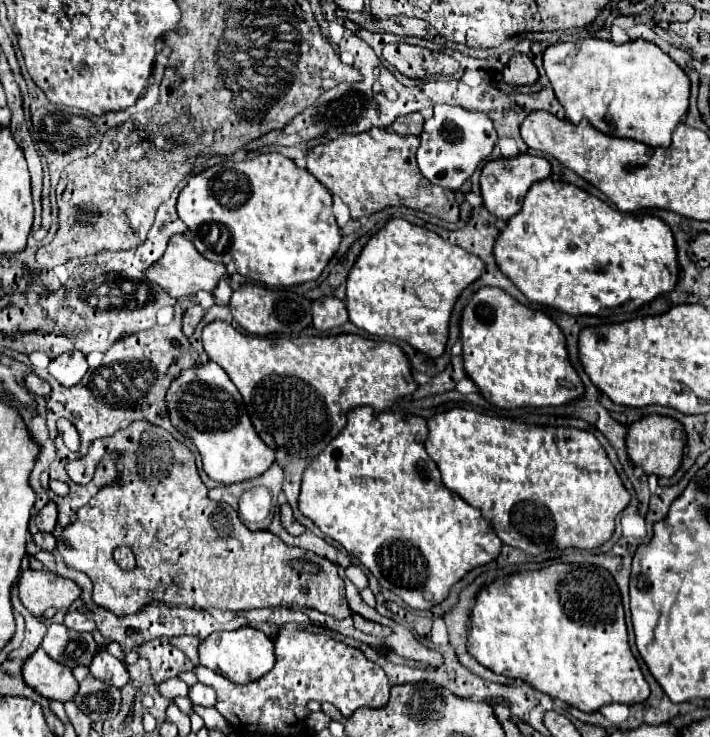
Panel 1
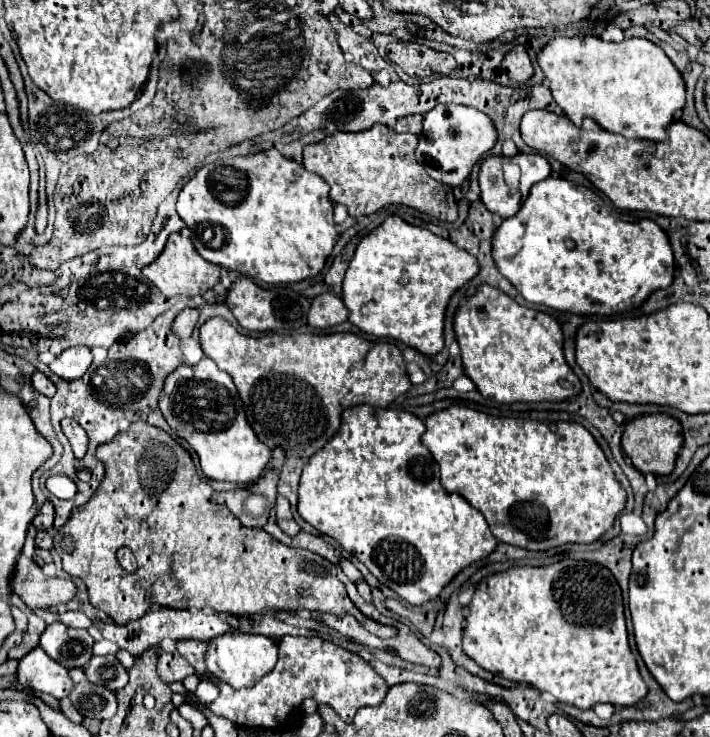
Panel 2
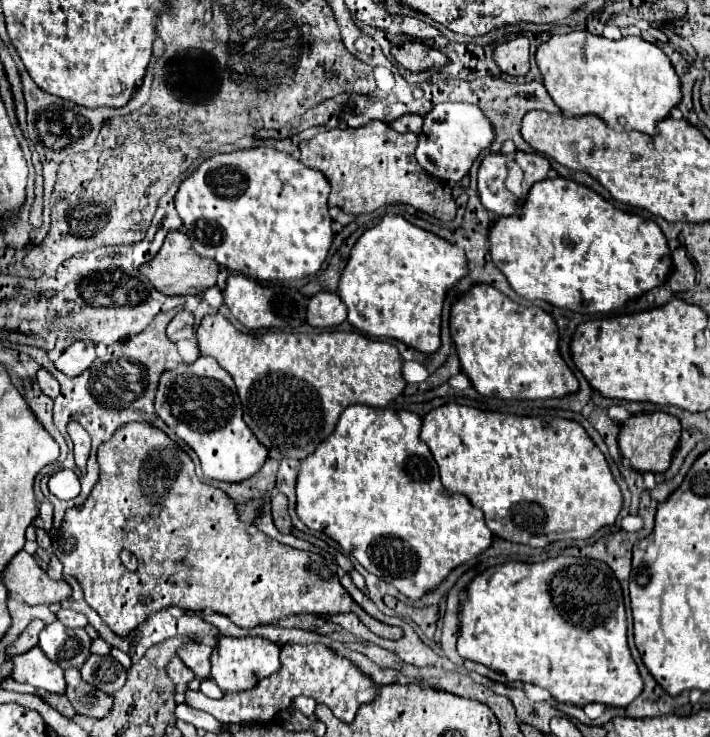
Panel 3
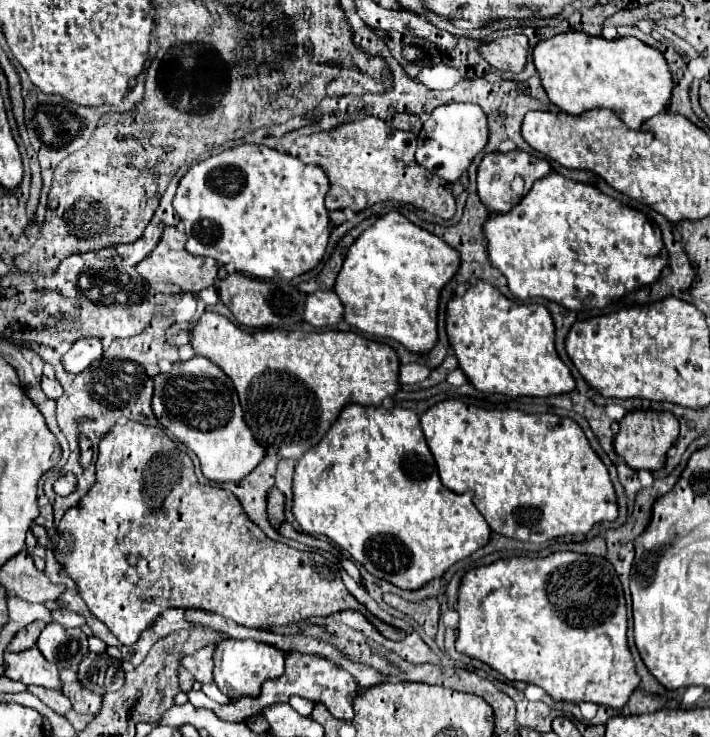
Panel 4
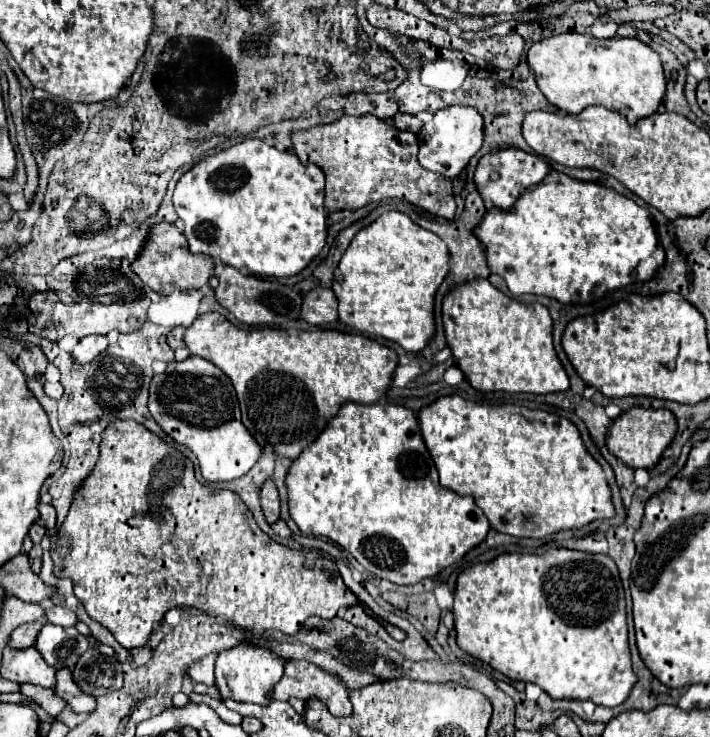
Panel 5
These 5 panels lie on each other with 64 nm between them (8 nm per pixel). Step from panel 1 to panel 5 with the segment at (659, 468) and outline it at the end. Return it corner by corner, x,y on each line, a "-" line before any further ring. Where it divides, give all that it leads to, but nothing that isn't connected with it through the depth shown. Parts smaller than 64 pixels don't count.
630,408
620,418
614,420
612,430
608,434
608,450
616,454
630,468
652,468
662,458
662,452
670,446
678,430
676,418
670,410
654,410
654,408

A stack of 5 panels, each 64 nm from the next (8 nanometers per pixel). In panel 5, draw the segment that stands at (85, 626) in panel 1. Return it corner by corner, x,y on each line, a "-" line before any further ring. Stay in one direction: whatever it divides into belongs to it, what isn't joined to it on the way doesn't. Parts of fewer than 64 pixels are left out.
54,606
54,608
46,610
46,622
68,628
68,626
76,626
78,618
76,618
76,614
72,610
62,608
62,606

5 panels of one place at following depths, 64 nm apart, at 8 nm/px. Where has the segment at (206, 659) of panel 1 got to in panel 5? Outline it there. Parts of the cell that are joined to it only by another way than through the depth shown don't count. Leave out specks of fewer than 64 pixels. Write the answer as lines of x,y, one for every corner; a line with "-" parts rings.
240,644
228,648
216,658
216,688
224,698
232,698
236,702
254,702
266,706
270,700
266,698
268,690
282,678
284,674
284,658
276,656
272,650
252,644

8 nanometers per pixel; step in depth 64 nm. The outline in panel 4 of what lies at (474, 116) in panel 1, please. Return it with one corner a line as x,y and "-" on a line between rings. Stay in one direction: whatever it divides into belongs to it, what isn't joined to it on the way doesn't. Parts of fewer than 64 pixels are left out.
444,104
430,112
418,134
416,162
446,182
456,182
472,164
474,156
488,144
488,120
476,104

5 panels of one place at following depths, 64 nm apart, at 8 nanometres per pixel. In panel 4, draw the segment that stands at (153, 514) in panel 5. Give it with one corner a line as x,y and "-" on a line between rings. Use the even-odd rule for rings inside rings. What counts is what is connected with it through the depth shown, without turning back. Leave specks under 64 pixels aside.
126,422
120,426
114,426
110,430
110,434
106,438
100,440
100,452
98,452
98,462
96,462
96,484
90,488
90,492
86,494
86,498
80,500
78,506
70,508
60,526
56,528
56,534
52,536
52,552
56,556
56,560
62,564
64,572
78,584
80,596
84,598
84,602
88,604
90,612
100,618
110,632
122,642
122,644
134,644
140,638
140,630
144,630
144,626
148,626
148,622
152,622
152,618
158,618
166,608
200,608
200,610
208,610
208,612
216,612
222,614
224,618
234,620
240,626
248,626
248,628
270,628
270,626
282,626
282,624
292,624
292,622
300,622
304,618
310,616
330,616
342,610
360,610
362,614
368,614
368,610
364,610
364,606
360,606
352,594
348,594
346,586
342,584
338,566
332,564
330,560
326,560
322,554
318,552
300,552
296,548
290,548
282,542
270,540
250,518
248,514
242,510
238,498
224,488
218,486
200,486
196,476
194,476
194,464
190,462
190,456
186,452
182,452
168,436
162,428
156,426
144,426
138,422
-
118,536
118,538
116,538
-
130,556
136,556
136,564
132,566
128,562

